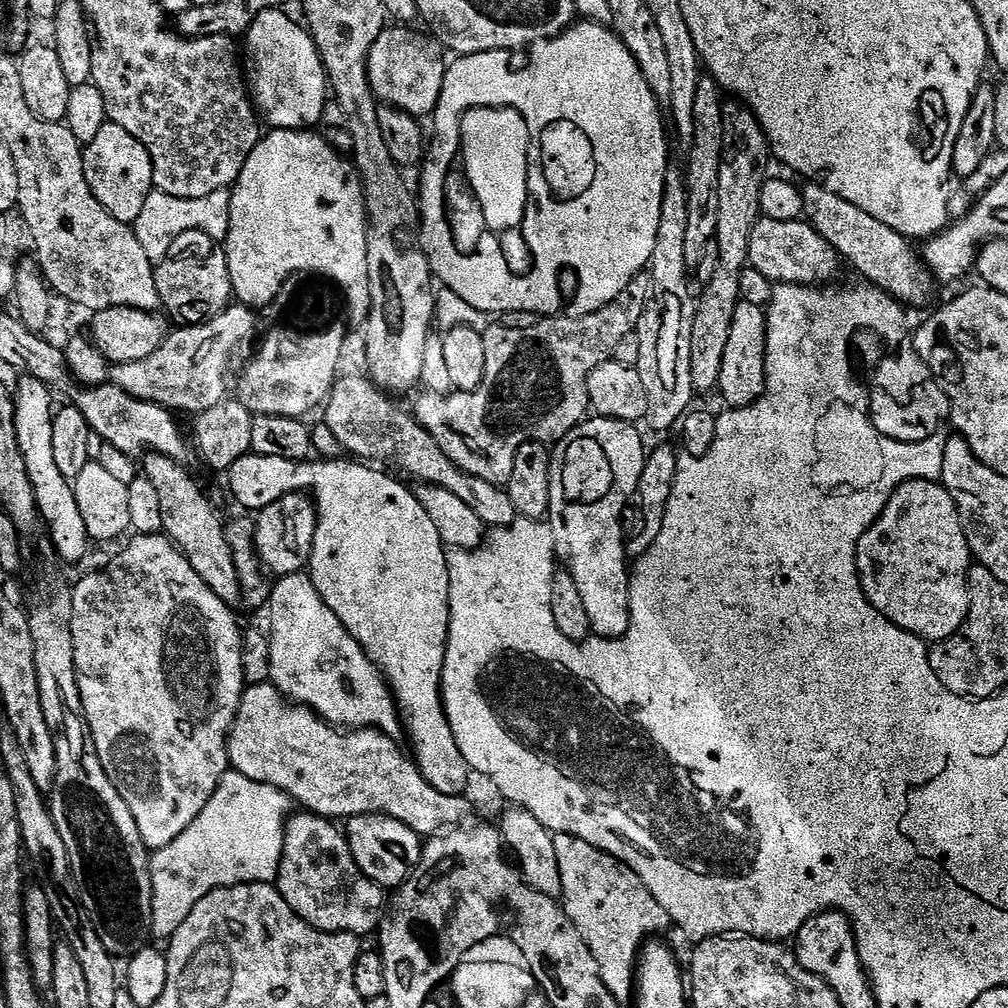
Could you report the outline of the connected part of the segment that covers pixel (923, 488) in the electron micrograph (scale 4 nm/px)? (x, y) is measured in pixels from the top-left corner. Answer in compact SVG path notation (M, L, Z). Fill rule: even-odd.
M907 480L896 489L884 512L856 543L856 569L868 600L890 622L926 642L949 640L963 629L972 606L968 569L974 557L956 500L935 480Z

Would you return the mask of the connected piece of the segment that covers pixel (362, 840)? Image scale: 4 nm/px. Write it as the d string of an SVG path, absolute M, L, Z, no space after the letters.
M373 814L370 816L353 816L347 821L346 835L352 857L356 860L364 875L369 876L372 883L380 885L384 890L396 890L412 874L412 869L420 862L422 840L410 826L392 816Z

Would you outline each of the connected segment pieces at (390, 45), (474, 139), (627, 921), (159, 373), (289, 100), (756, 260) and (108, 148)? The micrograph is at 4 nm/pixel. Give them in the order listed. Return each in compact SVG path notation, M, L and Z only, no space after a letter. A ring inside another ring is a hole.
M385 27L368 52L366 80L371 95L377 101L384 100L380 102L402 112L409 112L417 118L431 117L436 111L440 96L446 91L444 75L449 69L449 65L444 64L446 49L431 35L423 36L408 28L411 27Z
M473 112L464 123L464 140L468 158L465 167L467 178L483 200L489 224L500 229L516 224L523 210L530 207L530 178L524 172L524 124L520 124L519 116L512 116L512 112Z
M557 835L554 839L554 850L558 858L558 870L562 878L562 907L574 922L582 938L600 967L600 977L610 990L615 1000L631 1001L634 996L634 973L638 967L638 957L644 948L651 932L660 932L669 927L668 911L650 894L650 890L634 874L631 868L621 864L608 853L590 846L573 836Z
M229 306L213 320L195 326L180 326L177 332L169 331L164 337L163 346L150 358L138 362L118 364L114 368L114 383L126 394L151 404L160 404L173 413L192 412L199 414L218 406L229 395L228 367L232 364L232 351L240 344L240 336L248 336L256 324L257 313L247 306Z
M280 8L265 10L258 14L246 33L248 52L252 55L250 88L254 93L255 107L262 113L265 121L268 119L272 123L273 129L295 128L300 130L305 126L316 126L312 124L318 123L323 118L324 103L330 100L330 83L324 61L320 57L320 49L316 47L311 32L303 23L295 24L284 12L286 11Z
M760 218L753 226L749 242L748 264L758 270L758 274L771 280L773 285L802 284L805 286L824 286L836 276L842 265L840 253L835 252L813 228L811 223L798 220L769 220Z
M105 122L98 130L97 136L84 148L84 173L92 193L98 202L118 222L129 226L135 225L136 219L145 215L144 203L148 195L153 195L152 173L154 165L148 148L134 134L122 126Z

